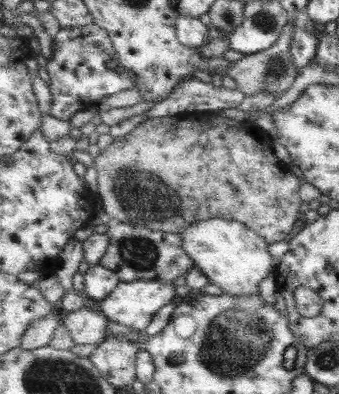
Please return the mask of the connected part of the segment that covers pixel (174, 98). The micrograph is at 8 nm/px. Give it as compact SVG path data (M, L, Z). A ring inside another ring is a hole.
M191 76L188 80L183 80L170 96L146 111L146 114L149 118L176 116L185 112L189 105L195 105L200 112L217 112L232 107L237 109L246 96L239 87L217 88L211 82L203 83Z

